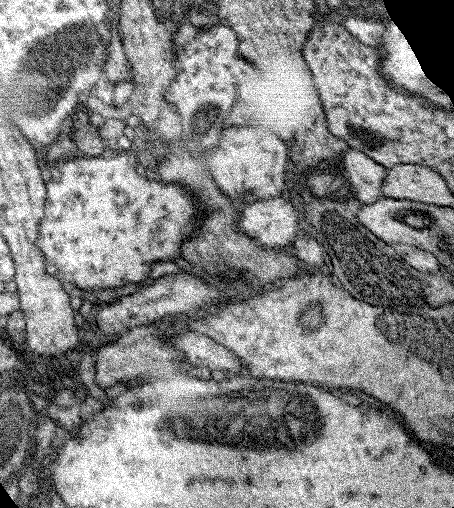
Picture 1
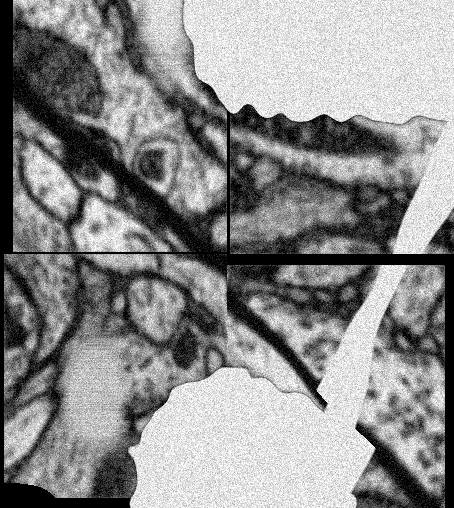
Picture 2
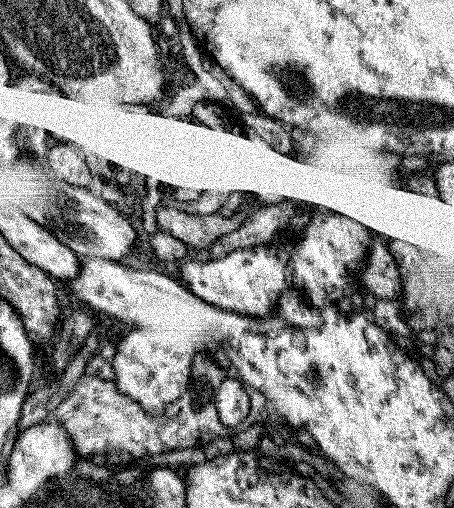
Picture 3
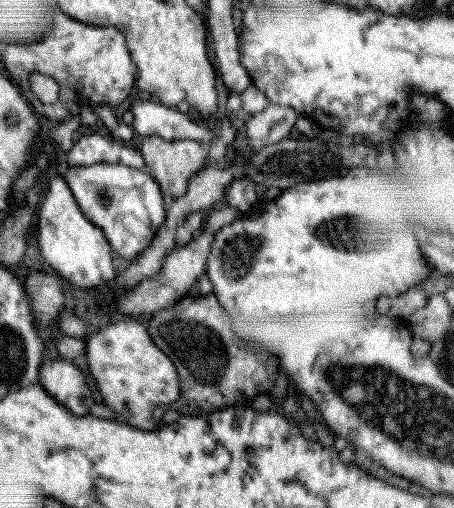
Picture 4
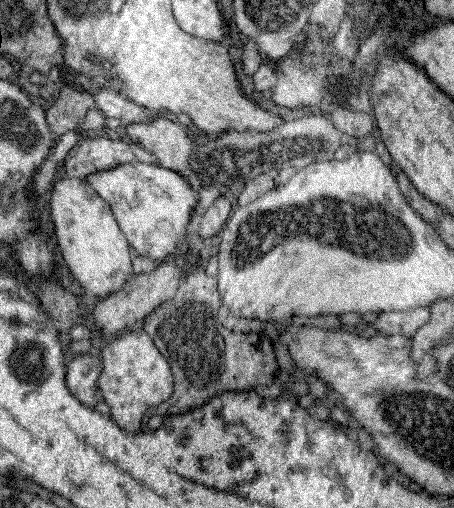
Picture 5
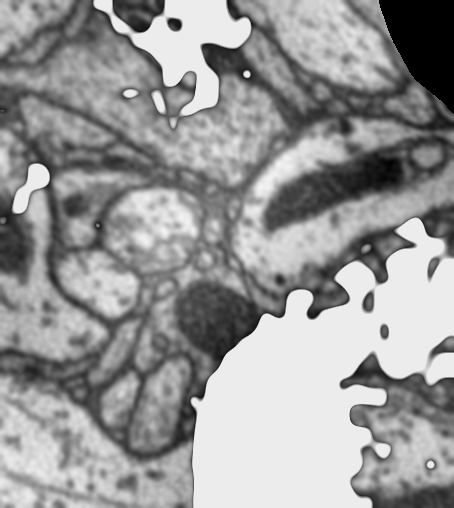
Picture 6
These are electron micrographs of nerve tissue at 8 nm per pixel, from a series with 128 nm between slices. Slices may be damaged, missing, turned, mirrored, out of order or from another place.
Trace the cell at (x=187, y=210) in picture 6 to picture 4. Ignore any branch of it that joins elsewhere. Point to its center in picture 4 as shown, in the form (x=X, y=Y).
(x=129, y=204)

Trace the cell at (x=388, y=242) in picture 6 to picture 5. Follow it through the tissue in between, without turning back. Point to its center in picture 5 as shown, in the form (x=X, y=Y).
(x=445, y=316)

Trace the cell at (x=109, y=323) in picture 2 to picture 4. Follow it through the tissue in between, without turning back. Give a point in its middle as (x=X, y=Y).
(x=68, y=347)

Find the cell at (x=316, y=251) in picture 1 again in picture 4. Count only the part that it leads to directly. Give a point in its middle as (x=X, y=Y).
(x=192, y=228)

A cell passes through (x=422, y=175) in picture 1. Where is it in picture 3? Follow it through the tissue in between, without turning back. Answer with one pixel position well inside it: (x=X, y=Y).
(x=36, y=244)

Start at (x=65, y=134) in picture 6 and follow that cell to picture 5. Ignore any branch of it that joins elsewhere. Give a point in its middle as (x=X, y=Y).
(x=161, y=135)

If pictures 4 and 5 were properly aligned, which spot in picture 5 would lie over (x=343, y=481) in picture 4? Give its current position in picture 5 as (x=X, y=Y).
(x=358, y=475)

